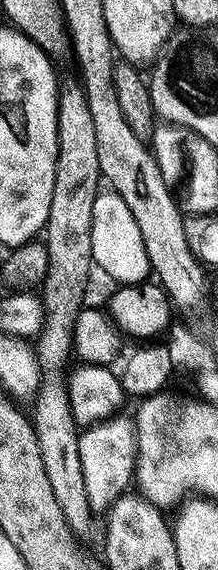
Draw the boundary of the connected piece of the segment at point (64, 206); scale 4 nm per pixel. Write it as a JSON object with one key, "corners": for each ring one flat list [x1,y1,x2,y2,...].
{"corners":[[77,80,74,81,65,81,61,82,60,88,58,90,58,162,56,163,56,183,54,184,54,194,52,195,52,207,50,208,50,218,46,220,46,227,44,230,44,242,48,249,48,255,50,256,50,269,46,273,46,278,44,282,44,289,46,289,46,294,41,294,41,300,45,305,45,318,44,324,42,325,40,332,37,334,38,343,36,342,36,352,39,363,39,371,41,373,41,385,38,388,36,394,34,405,34,413,32,412,32,420,34,424,34,429,36,433,36,439,40,443,40,455,44,459,44,471,48,471,48,483,52,483,52,492,56,494,56,503,60,506,60,511,64,511,64,519,68,519,69,529,72,530,75,537,80,541,85,541,88,538,93,529,94,529,94,510,91,505,88,503,88,491,84,488,84,473,80,467,80,451,78,450,78,439,80,436,79,426,74,423,74,416,70,410,70,396,66,390,66,383,68,380,68,364,66,365,66,360,71,359,72,350,74,347,72,330,74,328,74,321,77,319,77,315,80,309,83,308,84,302,82,300,82,290,81,288,75,287,75,289,70,289,67,293,58,293,58,289,66,289,70,285,70,281,77,279,85,278,86,274,90,272,90,266,94,264,94,256,92,255,92,207,96,203,100,192,100,174,98,171,98,160,96,159,96,127,92,124,92,111,88,111,88,99,86,98,86,92,82,90,81,84]]}

